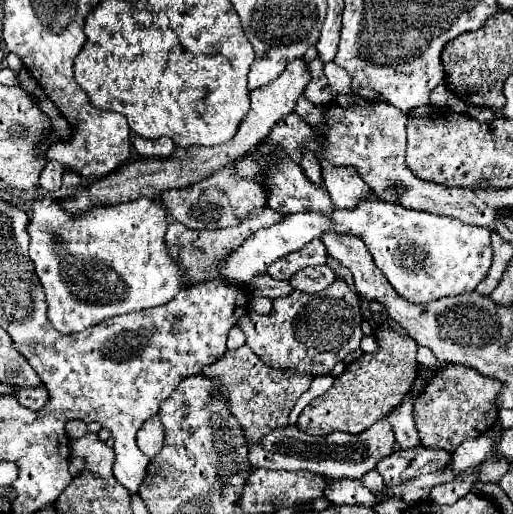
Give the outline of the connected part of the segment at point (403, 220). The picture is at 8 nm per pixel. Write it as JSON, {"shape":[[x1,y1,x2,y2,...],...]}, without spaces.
{"shape":[[369,200,361,202,353,210,333,210,331,214,301,212,285,216,281,222,261,228,257,234,247,238,239,250,225,258,219,274,235,284,247,286,251,278,265,272,271,262,289,252,301,250,307,242,321,238,325,232,359,236,367,244,375,266,383,272,395,292,417,304,475,290,475,286,489,272,493,258,491,236,487,228,469,226,449,216,407,210,397,204]]}

